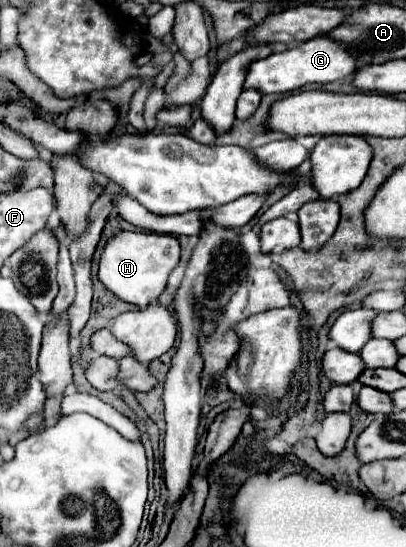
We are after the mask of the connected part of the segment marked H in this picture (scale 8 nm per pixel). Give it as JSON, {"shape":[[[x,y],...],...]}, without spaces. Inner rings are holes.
{"shape":[[[118,232],[104,248],[98,276],[100,282],[120,300],[146,308],[164,292],[168,276],[178,266],[178,260],[180,242],[176,236],[152,232]]]}

